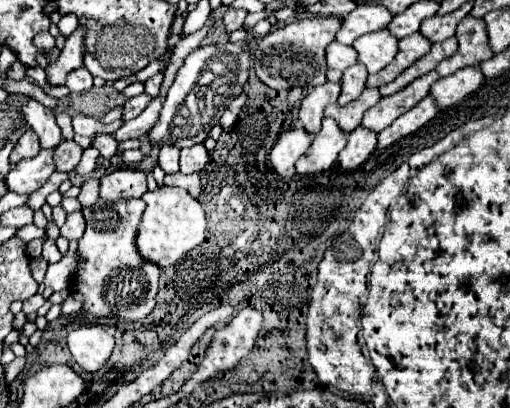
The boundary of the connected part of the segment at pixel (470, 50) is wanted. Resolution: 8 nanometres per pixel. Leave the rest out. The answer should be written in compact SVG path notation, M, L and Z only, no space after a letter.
M465 16L457 26L455 38L459 42L459 50L451 58L445 58L441 64L437 64L435 72L439 76L449 76L465 66L477 66L493 56L487 46L487 32L483 20Z

